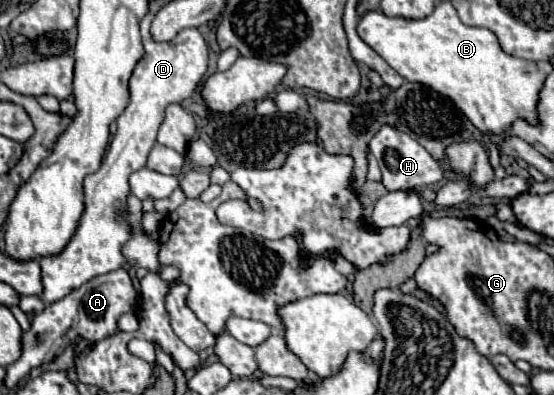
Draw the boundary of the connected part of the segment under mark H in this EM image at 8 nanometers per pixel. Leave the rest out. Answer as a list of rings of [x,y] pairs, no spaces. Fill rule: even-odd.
[[[382,125],[380,131],[372,137],[370,149],[374,157],[378,159],[378,165],[382,169],[382,183],[388,191],[398,189],[422,189],[422,185],[432,185],[444,177],[444,169],[440,161],[434,161],[430,153],[412,137],[398,131],[392,125]]]

